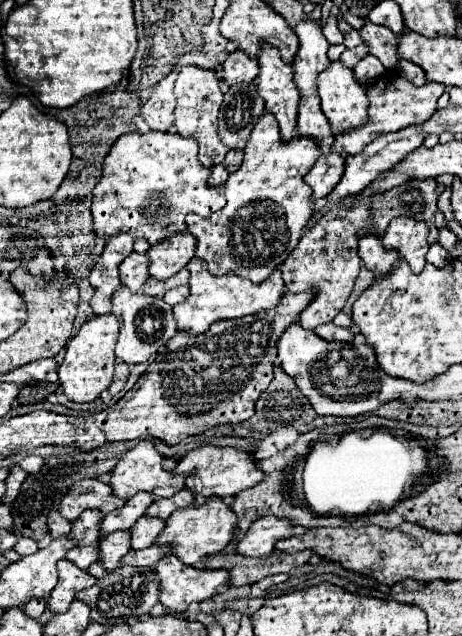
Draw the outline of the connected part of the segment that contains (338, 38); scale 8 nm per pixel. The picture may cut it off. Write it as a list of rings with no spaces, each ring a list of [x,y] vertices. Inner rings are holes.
[[[330,16],[322,28],[323,34],[330,45],[341,44],[344,41],[344,37],[337,27],[337,21],[337,18]]]

